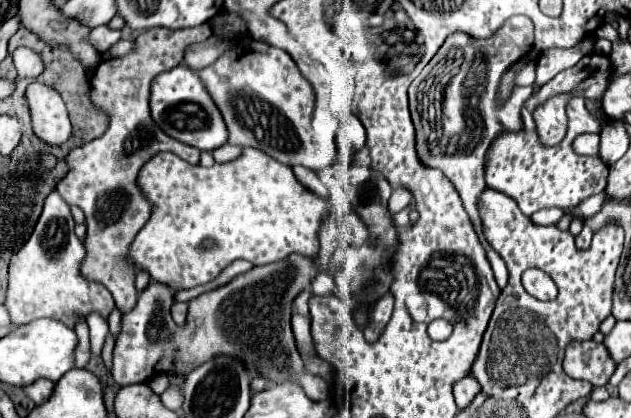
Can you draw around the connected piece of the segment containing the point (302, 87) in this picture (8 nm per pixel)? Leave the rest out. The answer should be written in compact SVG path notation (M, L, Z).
M239 38L215 64L199 70L199 76L225 118L229 144L253 146L287 166L301 164L321 170L337 162L335 154L323 154L313 140L311 116L315 96L285 50L253 38Z

